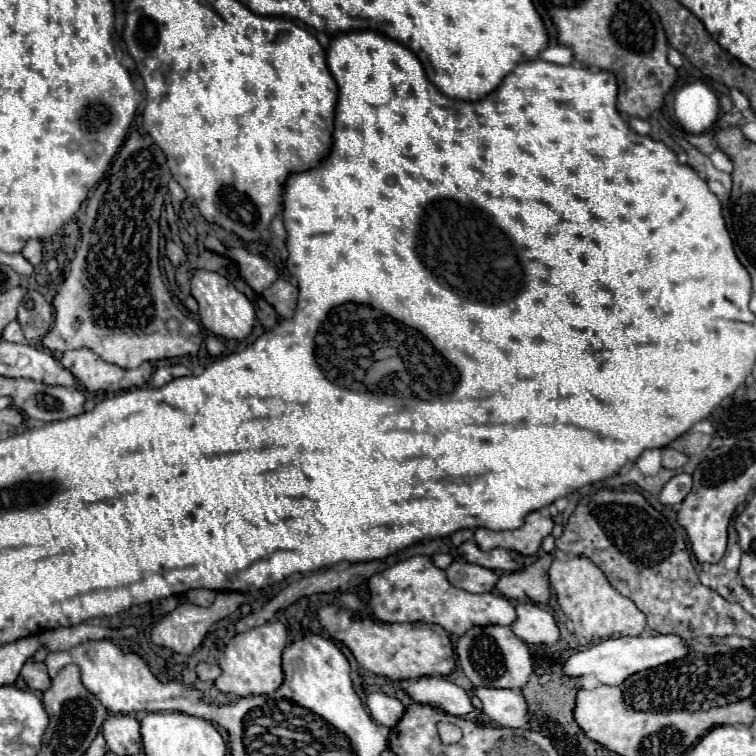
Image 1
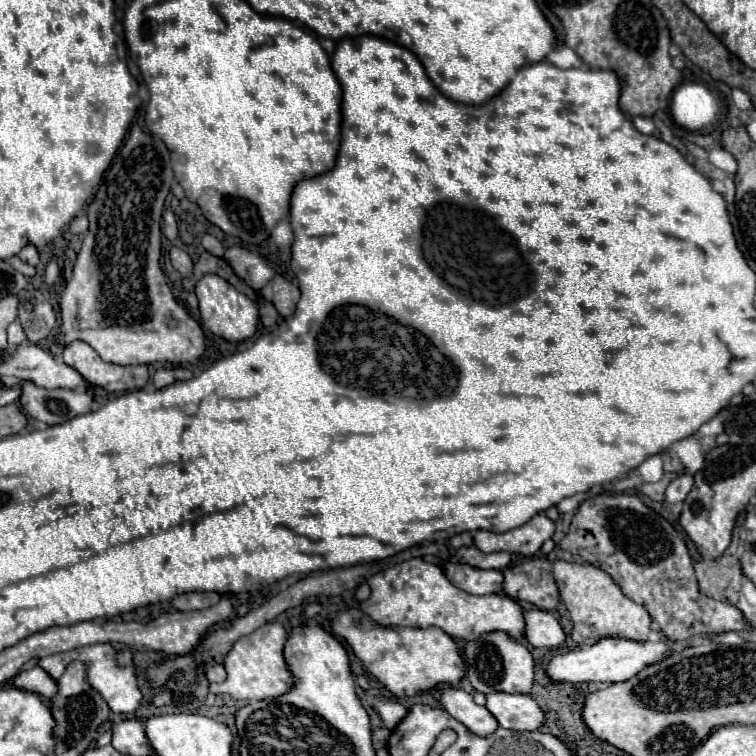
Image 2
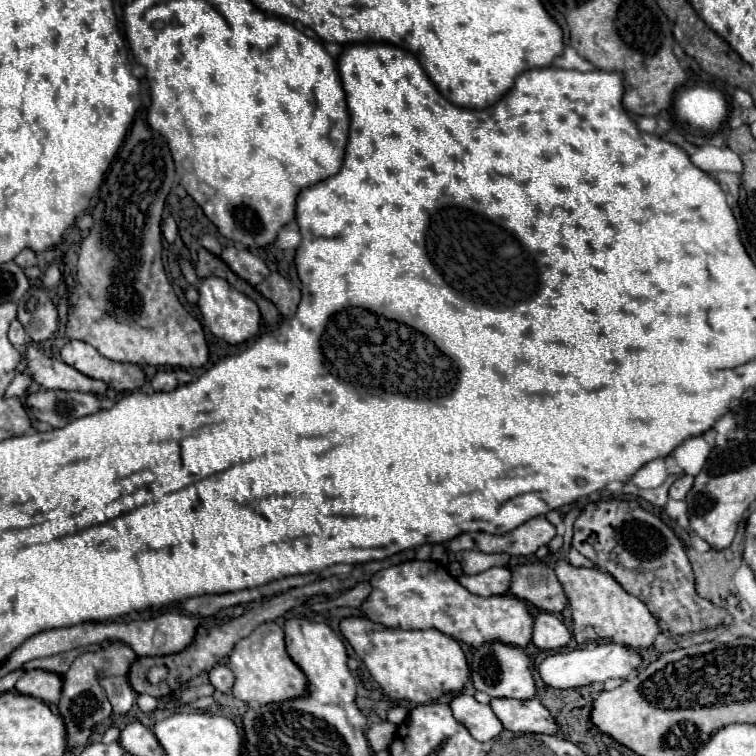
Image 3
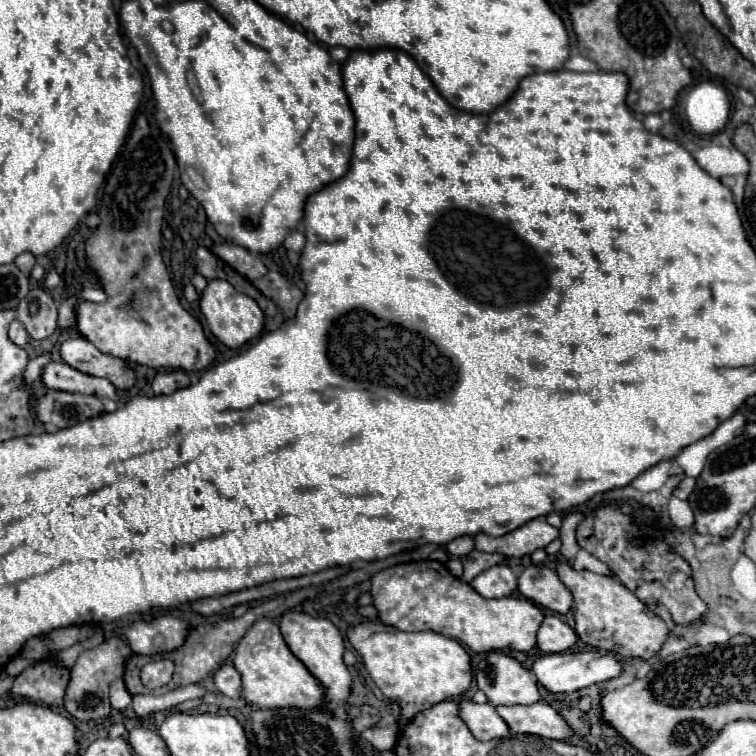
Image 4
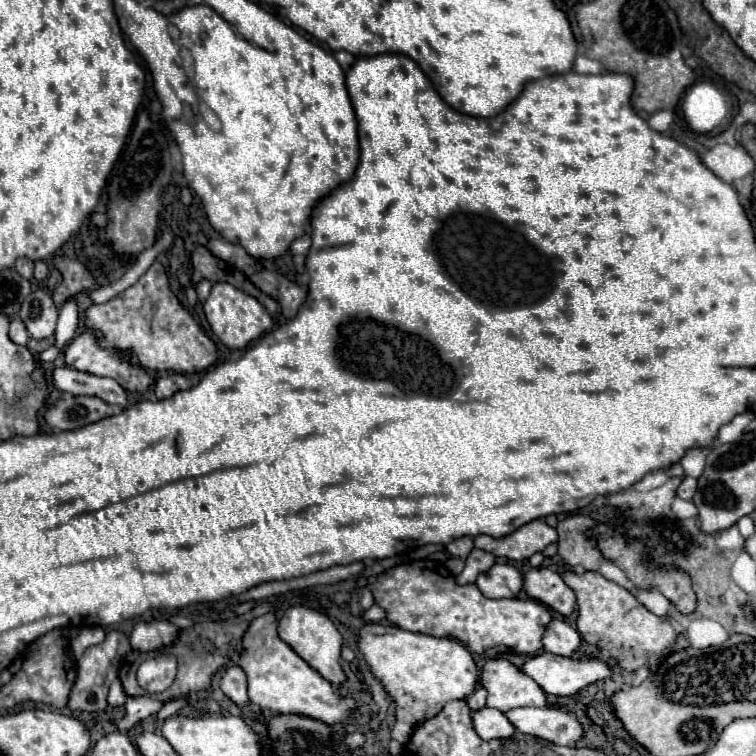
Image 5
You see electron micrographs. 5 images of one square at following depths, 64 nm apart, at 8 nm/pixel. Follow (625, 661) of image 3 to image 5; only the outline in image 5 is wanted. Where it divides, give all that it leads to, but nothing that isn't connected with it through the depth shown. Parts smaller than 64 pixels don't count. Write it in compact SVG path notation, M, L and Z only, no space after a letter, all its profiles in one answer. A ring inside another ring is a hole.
M542 652L522 668L546 694L570 696L578 690L612 676L612 668L600 658L566 658Z

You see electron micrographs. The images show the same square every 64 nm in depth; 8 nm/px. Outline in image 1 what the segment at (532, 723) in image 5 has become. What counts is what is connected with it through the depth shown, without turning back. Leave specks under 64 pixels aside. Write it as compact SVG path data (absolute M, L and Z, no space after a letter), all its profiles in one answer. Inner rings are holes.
M472 688L474 694L482 700L482 710L490 716L492 722L508 728L522 728L530 720L528 702L518 690L502 688Z

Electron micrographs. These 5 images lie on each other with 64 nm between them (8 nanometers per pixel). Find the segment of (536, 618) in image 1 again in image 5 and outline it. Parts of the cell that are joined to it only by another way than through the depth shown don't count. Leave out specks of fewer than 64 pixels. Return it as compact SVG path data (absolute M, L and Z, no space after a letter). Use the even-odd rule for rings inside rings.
M552 618L542 636L544 650L560 656L572 656L572 652L580 646L580 642L582 642L580 634L560 618Z

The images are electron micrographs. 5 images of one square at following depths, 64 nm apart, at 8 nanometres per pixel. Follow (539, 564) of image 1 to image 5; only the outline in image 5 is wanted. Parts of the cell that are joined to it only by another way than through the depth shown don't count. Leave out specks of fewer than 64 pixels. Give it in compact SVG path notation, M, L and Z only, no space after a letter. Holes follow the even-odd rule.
M530 568L524 574L524 592L562 616L568 616L576 606L572 588L568 588L562 576L550 568Z

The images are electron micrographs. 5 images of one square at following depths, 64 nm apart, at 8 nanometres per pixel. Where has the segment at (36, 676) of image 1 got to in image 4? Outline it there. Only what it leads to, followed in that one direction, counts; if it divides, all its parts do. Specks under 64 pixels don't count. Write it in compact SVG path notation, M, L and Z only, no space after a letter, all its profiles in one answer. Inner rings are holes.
M38 662L16 678L12 694L32 702L44 702L48 706L62 706L68 678L70 670L54 668L50 662Z

